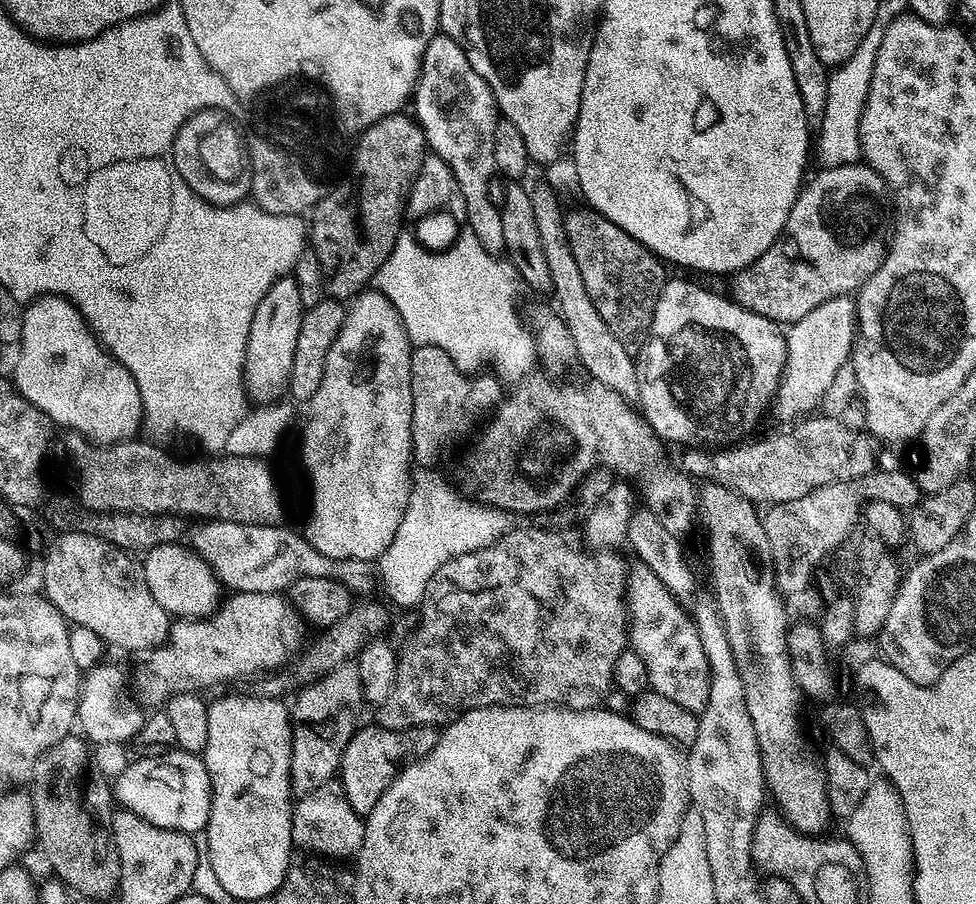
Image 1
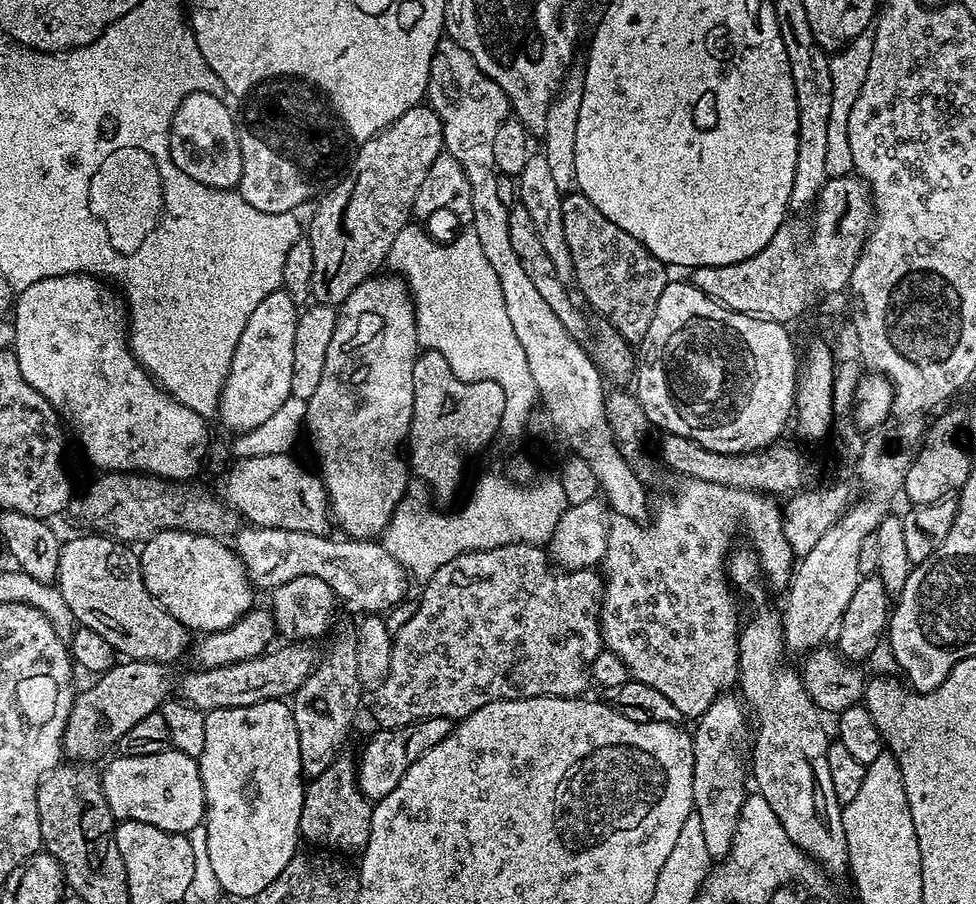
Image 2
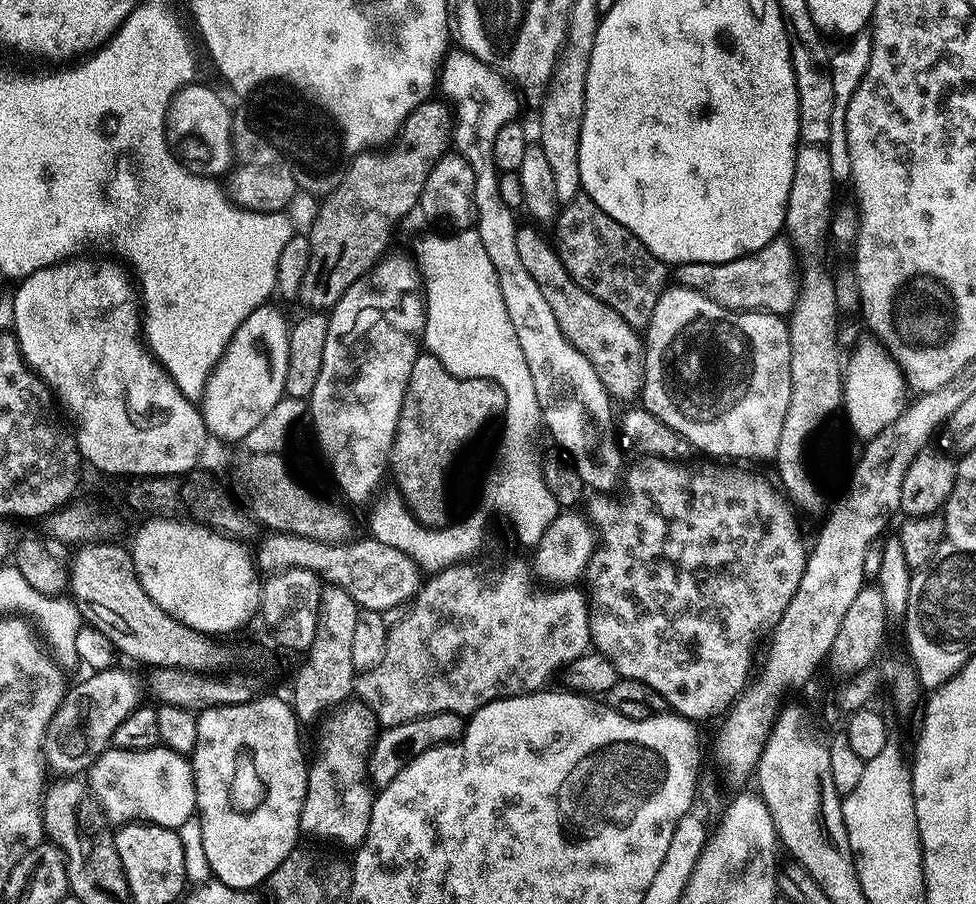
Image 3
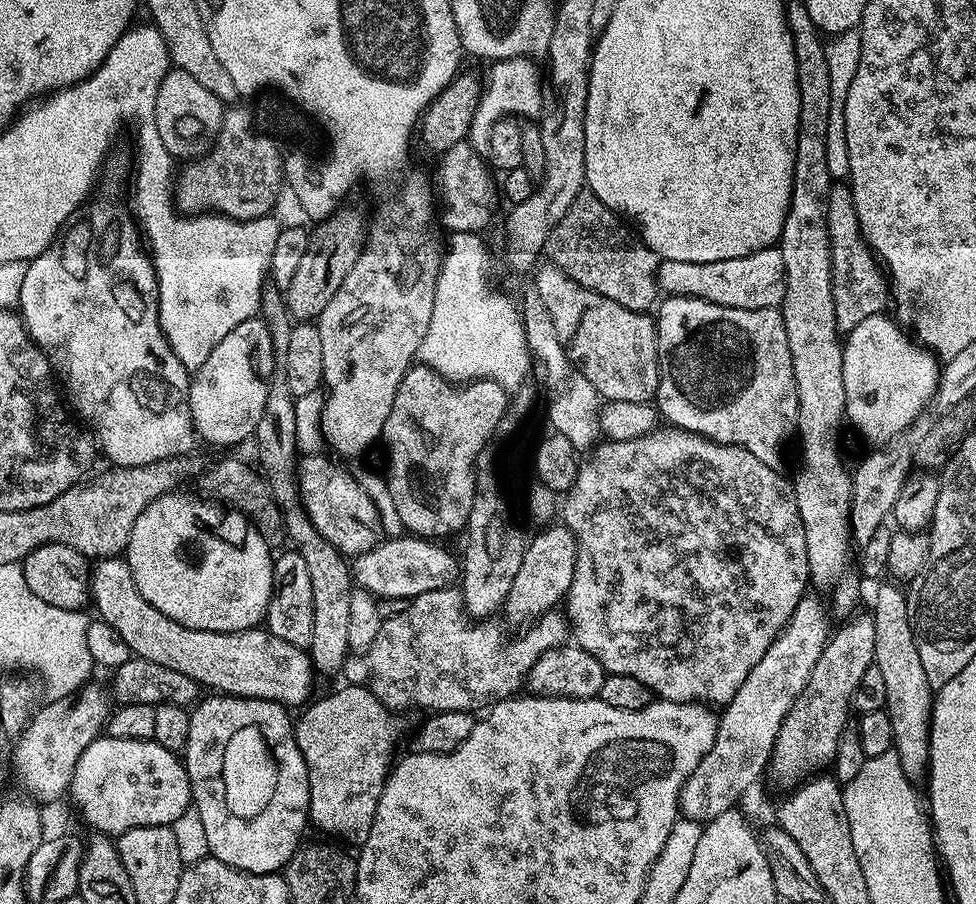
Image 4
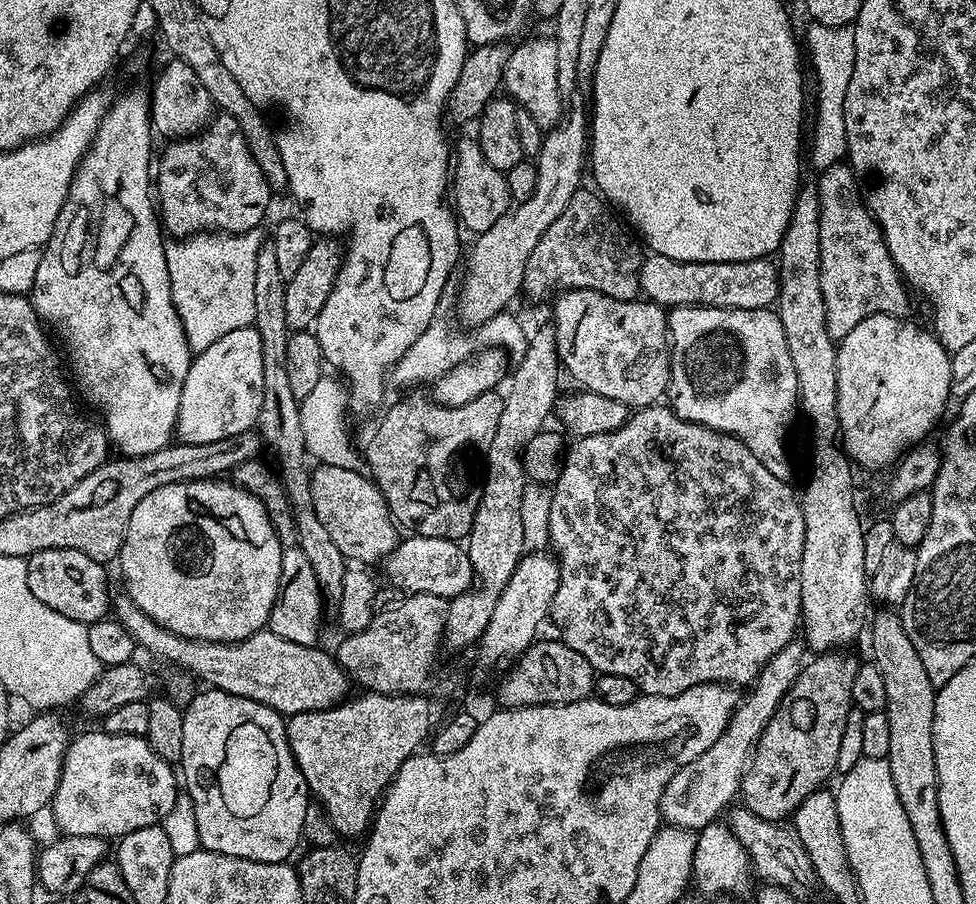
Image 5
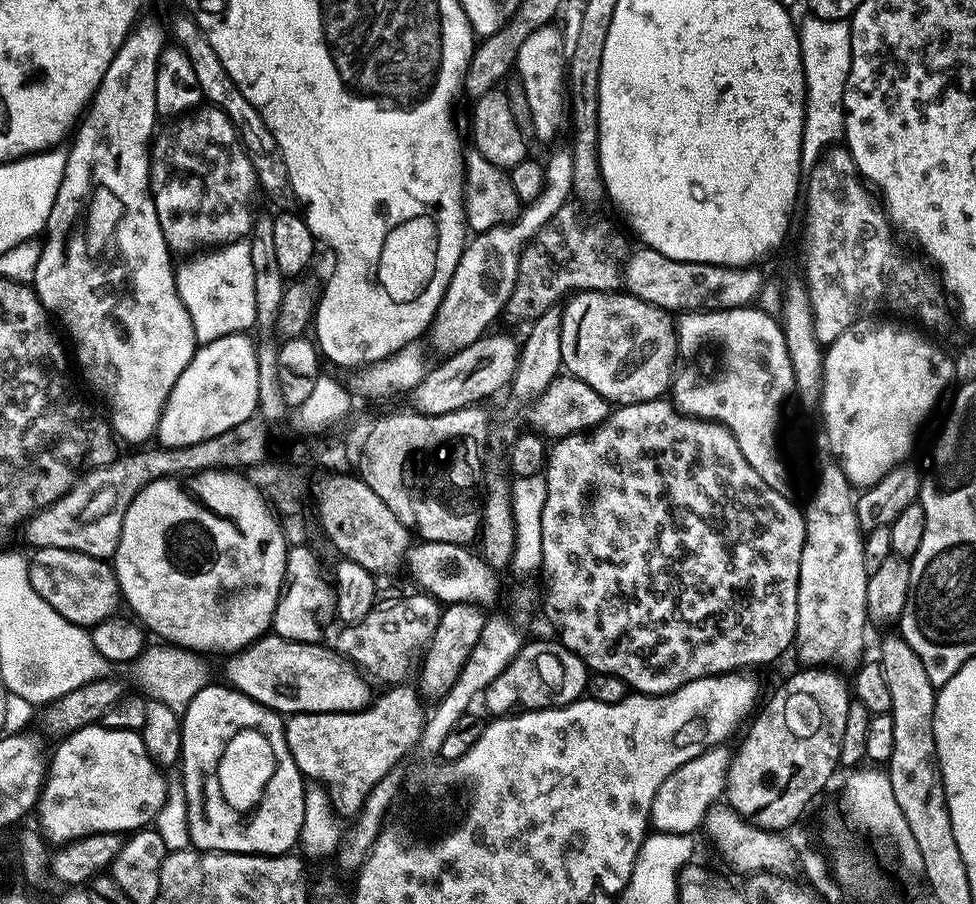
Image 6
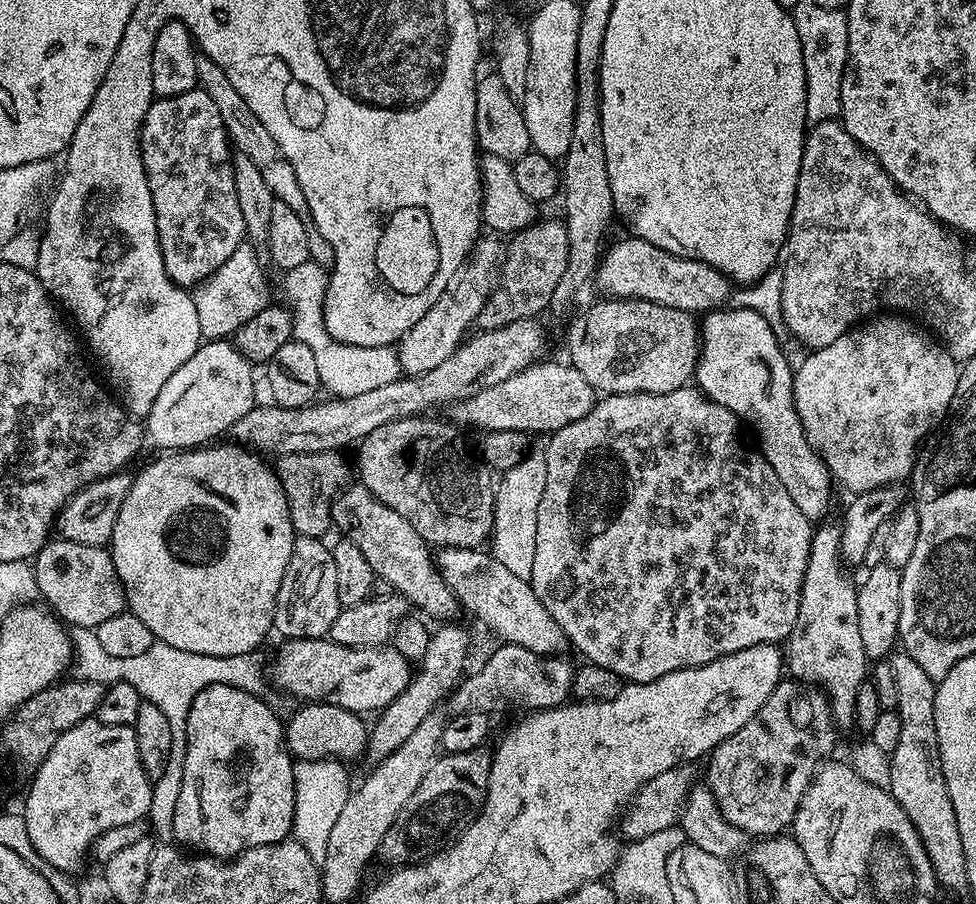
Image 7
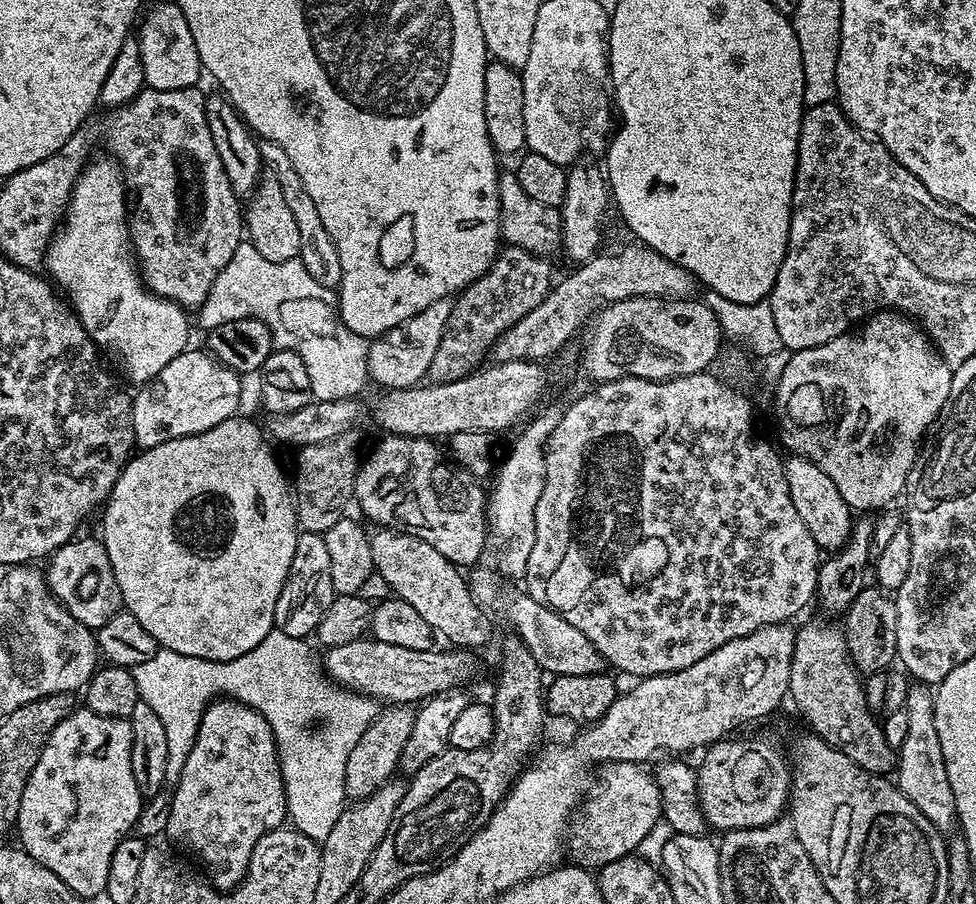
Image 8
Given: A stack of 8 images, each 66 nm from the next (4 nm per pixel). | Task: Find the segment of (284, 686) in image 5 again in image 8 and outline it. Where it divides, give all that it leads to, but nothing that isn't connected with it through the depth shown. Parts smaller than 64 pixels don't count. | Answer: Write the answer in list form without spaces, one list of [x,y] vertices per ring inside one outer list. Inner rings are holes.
[[[361,638],[346,642],[346,646],[327,649],[322,663],[328,679],[341,688],[370,696],[377,702],[388,700],[384,702],[392,706],[412,706],[440,692],[451,692],[457,686],[467,685],[473,679],[472,671],[476,668],[473,653],[468,650],[448,651],[452,652],[406,650],[406,646],[390,646],[390,642]]]

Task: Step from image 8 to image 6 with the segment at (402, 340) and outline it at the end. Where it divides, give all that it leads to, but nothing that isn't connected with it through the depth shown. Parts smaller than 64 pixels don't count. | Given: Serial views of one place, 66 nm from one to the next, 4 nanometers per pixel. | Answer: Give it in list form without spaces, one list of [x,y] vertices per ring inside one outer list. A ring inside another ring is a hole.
[[[571,151],[556,152],[544,164],[544,189],[542,194],[532,204],[524,204],[519,217],[510,224],[503,224],[497,228],[491,228],[485,232],[475,233],[465,243],[464,253],[454,270],[454,274],[448,283],[446,294],[438,306],[436,315],[432,317],[432,327],[430,337],[432,336],[432,348],[437,352],[437,357],[443,358],[453,356],[458,350],[478,342],[481,336],[489,331],[488,328],[495,322],[496,318],[508,307],[508,300],[512,296],[512,291],[516,285],[516,279],[520,273],[520,254],[524,251],[524,245],[532,239],[537,230],[543,224],[554,218],[554,214],[559,208],[565,207],[572,196],[572,178],[574,174]]]

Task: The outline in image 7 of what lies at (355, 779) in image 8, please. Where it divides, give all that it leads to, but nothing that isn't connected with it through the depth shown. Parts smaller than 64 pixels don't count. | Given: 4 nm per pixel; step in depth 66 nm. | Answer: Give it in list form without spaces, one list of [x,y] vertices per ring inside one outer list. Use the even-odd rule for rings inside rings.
[[[444,622],[439,625],[440,628],[431,633],[432,641],[426,650],[423,660],[418,664],[418,675],[408,685],[394,702],[390,702],[375,717],[376,725],[371,725],[368,732],[368,742],[366,756],[372,759],[372,762],[379,762],[386,759],[418,726],[422,721],[437,711],[436,707],[440,704],[440,699],[451,697],[456,691],[456,685],[460,683],[465,675],[464,659],[468,656],[468,632],[464,628],[459,628],[456,622]]]

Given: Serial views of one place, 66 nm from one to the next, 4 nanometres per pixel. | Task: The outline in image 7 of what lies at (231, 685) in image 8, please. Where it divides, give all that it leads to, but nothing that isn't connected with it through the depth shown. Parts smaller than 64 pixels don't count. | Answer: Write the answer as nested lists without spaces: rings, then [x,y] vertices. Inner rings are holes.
[[[76,628],[71,633],[74,649],[74,672],[81,680],[98,682],[105,686],[117,684],[125,680],[138,690],[141,700],[154,702],[158,710],[170,722],[172,745],[168,760],[184,762],[188,745],[188,715],[192,700],[200,691],[211,684],[233,684],[243,688],[245,692],[255,693],[260,684],[260,668],[252,664],[253,657],[247,656],[207,656],[183,652],[169,644],[153,643],[146,654],[138,654],[135,658],[114,658],[114,654],[106,654],[98,642],[95,631],[87,628]],[[339,759],[301,760],[292,765],[294,774],[294,818],[292,819],[291,835],[299,840],[302,850],[310,854],[317,864],[323,864],[326,858],[326,838],[338,822],[338,814],[342,814],[342,806],[346,799],[344,792],[344,770]],[[312,835],[320,836],[312,840]]]

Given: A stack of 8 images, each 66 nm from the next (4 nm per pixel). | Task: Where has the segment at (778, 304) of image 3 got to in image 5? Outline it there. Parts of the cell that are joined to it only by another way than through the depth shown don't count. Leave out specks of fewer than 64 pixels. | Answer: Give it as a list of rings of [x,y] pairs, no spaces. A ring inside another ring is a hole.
[[[648,254],[640,261],[639,274],[641,293],[665,310],[693,306],[754,310],[775,305],[780,295],[780,274],[768,258],[699,264]]]

